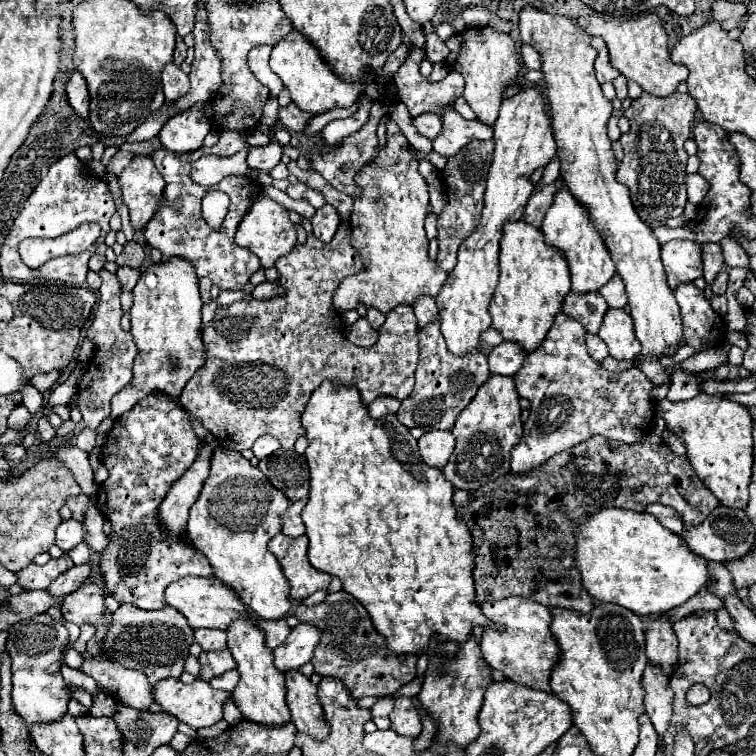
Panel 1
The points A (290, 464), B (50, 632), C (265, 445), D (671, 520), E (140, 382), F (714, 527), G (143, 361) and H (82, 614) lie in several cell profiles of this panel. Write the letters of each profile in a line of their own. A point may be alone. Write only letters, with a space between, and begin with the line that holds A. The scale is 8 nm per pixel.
A
B
C
D
E G
F
H

